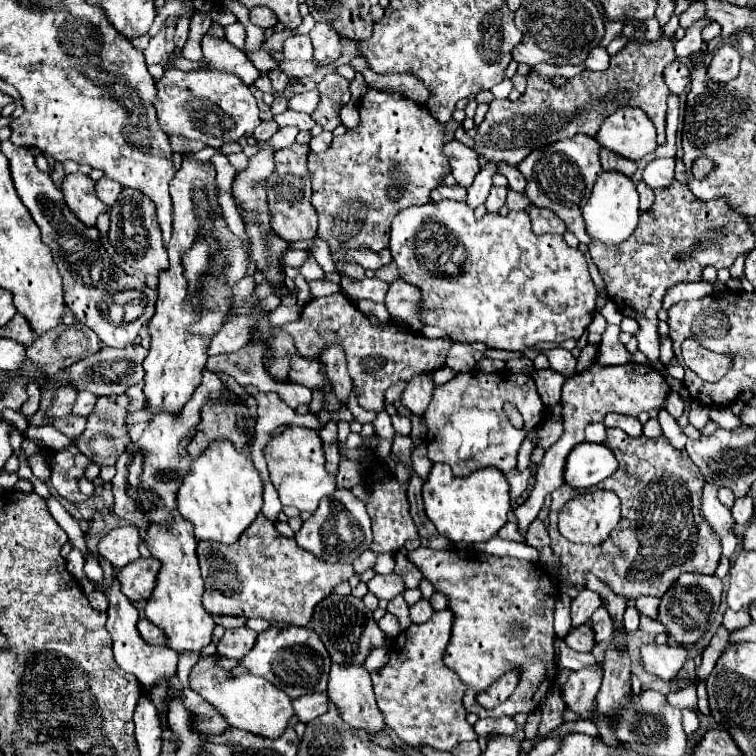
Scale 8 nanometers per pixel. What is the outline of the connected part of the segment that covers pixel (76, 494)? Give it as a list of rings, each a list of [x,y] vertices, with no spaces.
[[[74,444],[66,446],[64,450],[48,450],[52,456],[52,486],[56,492],[66,498],[68,502],[84,502],[86,496],[78,488],[78,480],[84,476],[86,468],[92,464],[88,456],[84,456]]]

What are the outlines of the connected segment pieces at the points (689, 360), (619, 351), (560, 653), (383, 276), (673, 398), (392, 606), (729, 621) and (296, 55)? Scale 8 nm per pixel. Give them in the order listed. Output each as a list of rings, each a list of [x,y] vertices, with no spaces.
[[[684,340],[682,344],[682,356],[686,366],[696,372],[702,380],[720,380],[732,366],[732,360],[728,356],[716,354],[706,350],[700,342],[696,340]]]
[[[608,324],[606,332],[602,334],[602,340],[598,344],[598,358],[596,360],[602,364],[630,364],[632,362],[632,354],[620,342],[620,328],[618,326]]]
[[[558,638],[556,640],[556,662],[558,662],[558,666],[568,668],[568,670],[580,670],[582,666],[592,664],[596,660],[592,654],[582,654],[582,652],[568,648],[566,642],[562,638]]]
[[[390,262],[386,268],[380,268],[380,270],[376,270],[376,278],[380,278],[380,280],[384,280],[384,282],[394,282],[396,278],[398,278],[400,274],[398,274],[398,268],[396,268],[396,264],[394,262]]]
[[[670,392],[670,396],[668,396],[668,400],[666,400],[666,404],[664,404],[664,408],[668,410],[668,414],[672,416],[672,418],[680,418],[682,416],[682,412],[684,412],[684,402],[682,402],[682,398],[680,398],[680,394],[678,392]]]
[[[396,596],[396,598],[392,598],[388,602],[388,612],[392,612],[400,620],[400,628],[402,630],[406,630],[412,624],[412,620],[410,620],[410,608],[408,608],[408,604],[406,604],[406,600],[402,596]]]
[[[726,610],[724,612],[724,626],[730,630],[730,632],[736,632],[736,630],[740,630],[740,628],[744,628],[746,624],[750,624],[752,620],[750,620],[750,614],[746,612],[746,610],[738,610],[738,612],[734,612],[734,610]]]
[[[290,36],[284,42],[282,54],[286,60],[310,60],[310,56],[312,56],[310,36]]]

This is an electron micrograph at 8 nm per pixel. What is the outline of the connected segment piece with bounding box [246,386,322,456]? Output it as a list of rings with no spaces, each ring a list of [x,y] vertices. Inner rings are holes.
[[[246,386],[250,396],[254,396],[258,404],[258,422],[256,422],[256,436],[250,442],[252,456],[264,456],[264,446],[270,442],[272,432],[278,426],[308,426],[320,430],[322,424],[314,414],[300,415],[290,406],[286,406],[278,394],[274,392],[260,392],[254,386]]]

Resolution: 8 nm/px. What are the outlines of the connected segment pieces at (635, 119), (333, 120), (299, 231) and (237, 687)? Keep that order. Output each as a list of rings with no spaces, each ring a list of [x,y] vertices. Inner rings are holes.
[[[618,108],[602,124],[596,140],[600,146],[614,150],[628,160],[642,160],[648,152],[656,150],[656,128],[640,108]]]
[[[336,72],[328,74],[318,84],[318,92],[320,92],[320,104],[312,112],[312,118],[324,130],[334,130],[340,124],[340,110],[342,110],[342,106],[346,106],[348,100],[350,100],[348,80],[344,80]]]
[[[294,142],[290,148],[274,152],[274,172],[266,180],[266,192],[268,192],[268,208],[270,208],[270,228],[276,236],[280,236],[286,242],[296,240],[310,240],[316,236],[318,228],[318,216],[310,204],[312,196],[312,174],[308,170],[308,158],[310,146]]]
[[[216,656],[200,658],[200,662],[190,670],[190,688],[198,692],[206,702],[210,702],[226,718],[230,726],[254,732],[264,738],[282,736],[284,730],[288,728],[290,718],[294,716],[292,700],[286,696],[286,692],[282,692],[280,688],[258,676],[230,678],[228,672],[224,676],[220,668],[214,668],[214,660]]]

